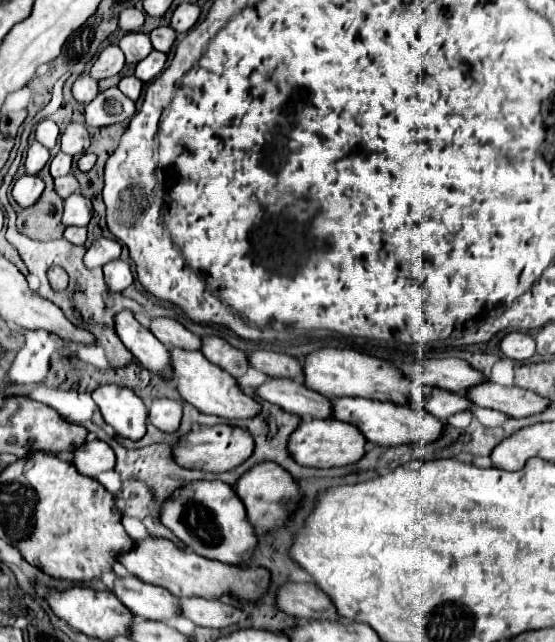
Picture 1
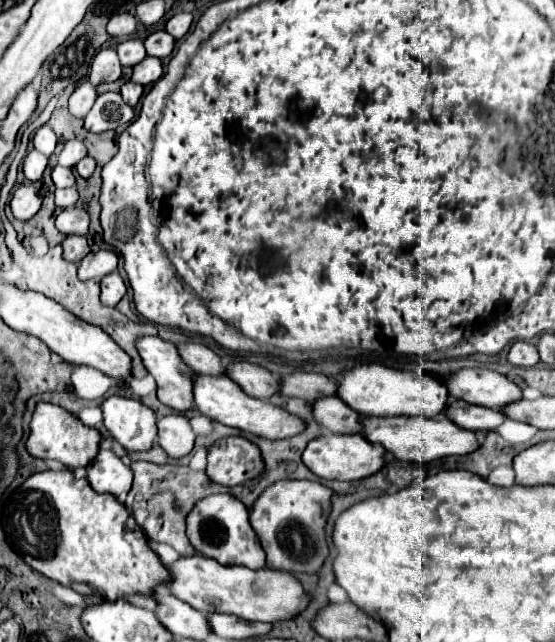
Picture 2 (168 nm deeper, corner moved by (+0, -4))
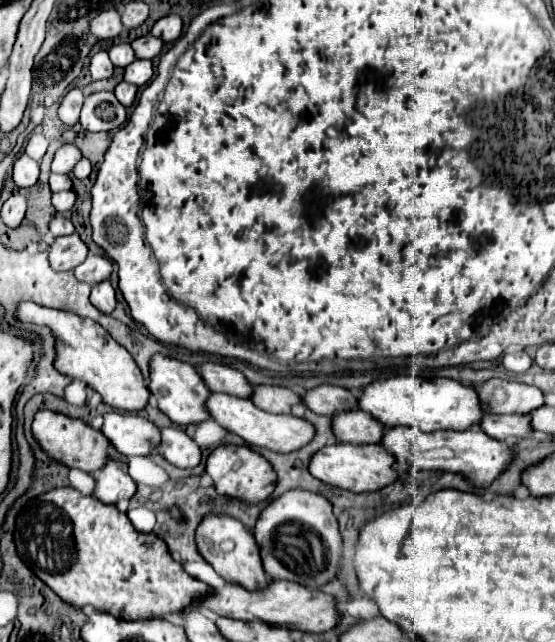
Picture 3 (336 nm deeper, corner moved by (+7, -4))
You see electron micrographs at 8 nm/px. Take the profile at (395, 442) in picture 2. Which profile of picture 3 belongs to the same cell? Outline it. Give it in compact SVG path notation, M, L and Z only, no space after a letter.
M408 426L384 428L384 438L380 442L396 460L410 462L418 470L450 470L464 474L476 486L488 486L508 464L512 458L512 450L508 444L488 438L482 430L436 430L436 432L422 432Z

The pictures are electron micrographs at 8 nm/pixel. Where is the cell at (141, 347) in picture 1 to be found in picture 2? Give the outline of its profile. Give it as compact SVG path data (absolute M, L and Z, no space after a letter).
M145 336L137 340L137 350L143 358L143 364L147 368L147 372L157 380L157 398L177 410L177 412L189 412L193 408L193 380L195 380L195 372L179 358L177 346L163 342L161 338L155 336Z

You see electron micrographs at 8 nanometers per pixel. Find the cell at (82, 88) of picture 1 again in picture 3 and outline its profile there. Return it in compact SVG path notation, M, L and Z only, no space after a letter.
M72 88L64 98L62 98L62 104L60 104L60 110L58 110L58 116L64 124L72 126L78 122L78 116L80 116L80 110L82 110L82 104L84 104L84 94L80 88Z

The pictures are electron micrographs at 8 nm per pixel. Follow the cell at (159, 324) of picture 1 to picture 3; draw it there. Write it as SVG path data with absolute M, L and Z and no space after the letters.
M202 362L198 374L204 378L210 392L228 392L234 396L246 396L248 398L248 380L242 372L236 368L230 368L226 364L214 364L214 362Z

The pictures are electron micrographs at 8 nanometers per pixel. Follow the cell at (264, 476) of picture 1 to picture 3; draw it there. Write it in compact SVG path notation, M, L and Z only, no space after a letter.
M302 488L284 492L260 512L252 532L260 546L264 570L272 580L290 580L306 588L318 588L338 570L342 538L332 504L322 494Z

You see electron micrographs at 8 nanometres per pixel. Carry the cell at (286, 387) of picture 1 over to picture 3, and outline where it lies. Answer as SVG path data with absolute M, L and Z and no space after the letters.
M340 410L330 416L330 424L338 442L350 444L376 444L384 432L384 426L364 410Z

